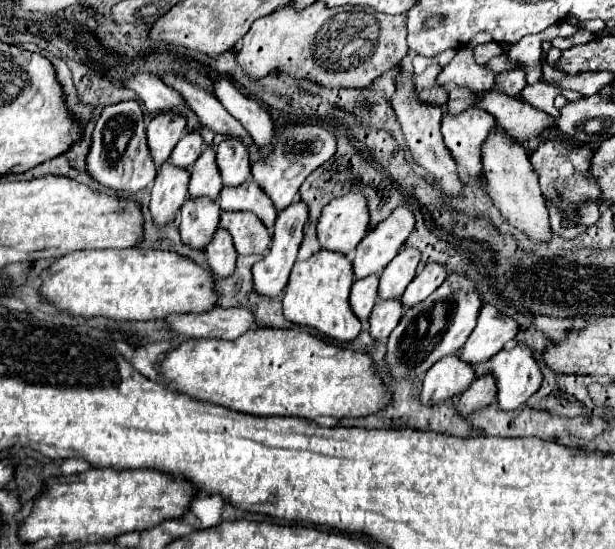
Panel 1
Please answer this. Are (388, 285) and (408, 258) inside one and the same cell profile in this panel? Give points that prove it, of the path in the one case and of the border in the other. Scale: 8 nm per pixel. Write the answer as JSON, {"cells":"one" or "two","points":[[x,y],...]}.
{"cells":"one","points":[[394,269]]}

